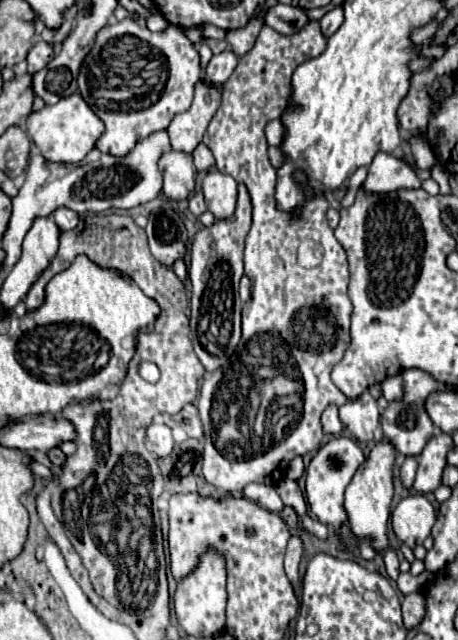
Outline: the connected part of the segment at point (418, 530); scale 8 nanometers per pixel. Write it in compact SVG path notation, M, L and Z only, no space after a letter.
M409 495L399 501L391 513L391 527L401 543L407 547L421 545L435 523L435 509L423 495Z

